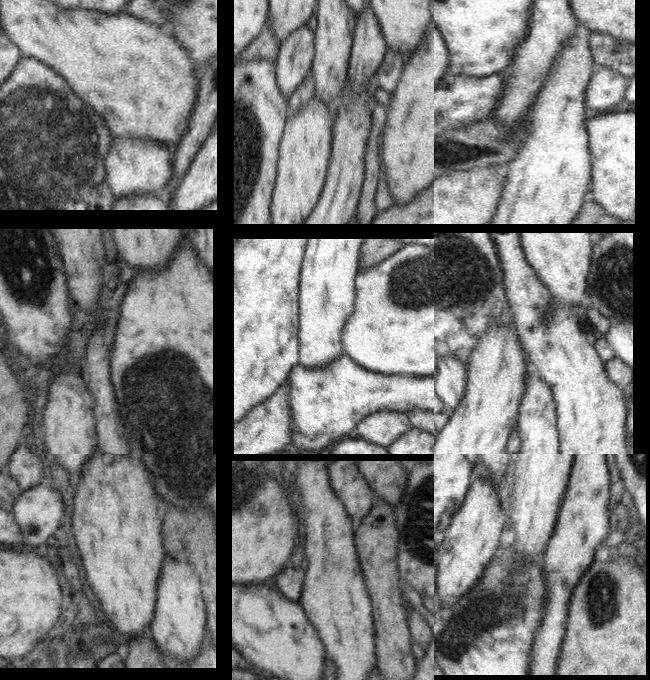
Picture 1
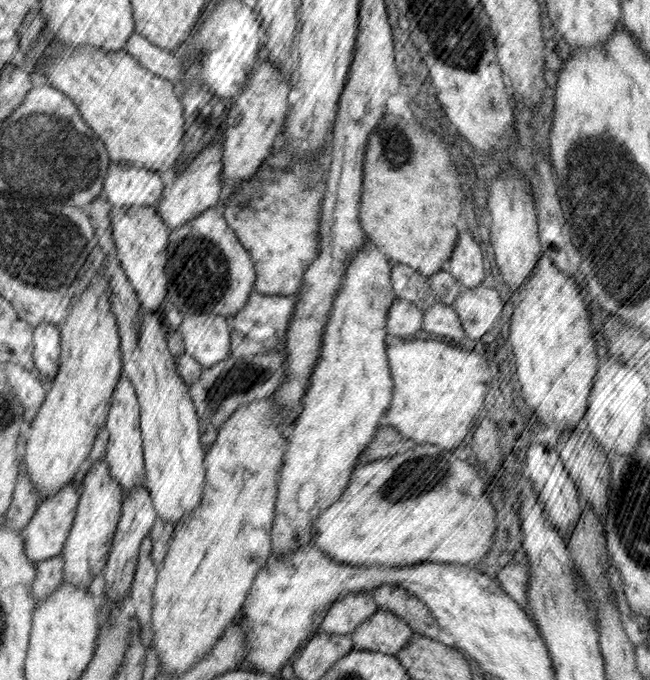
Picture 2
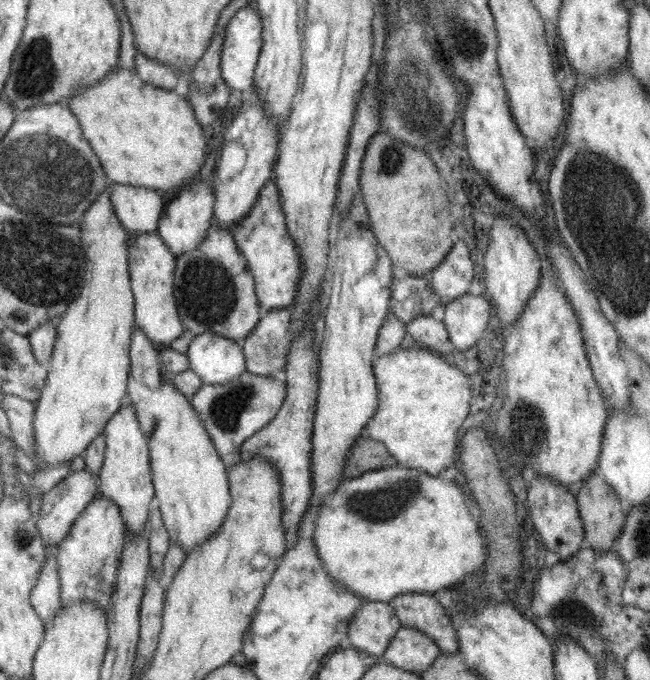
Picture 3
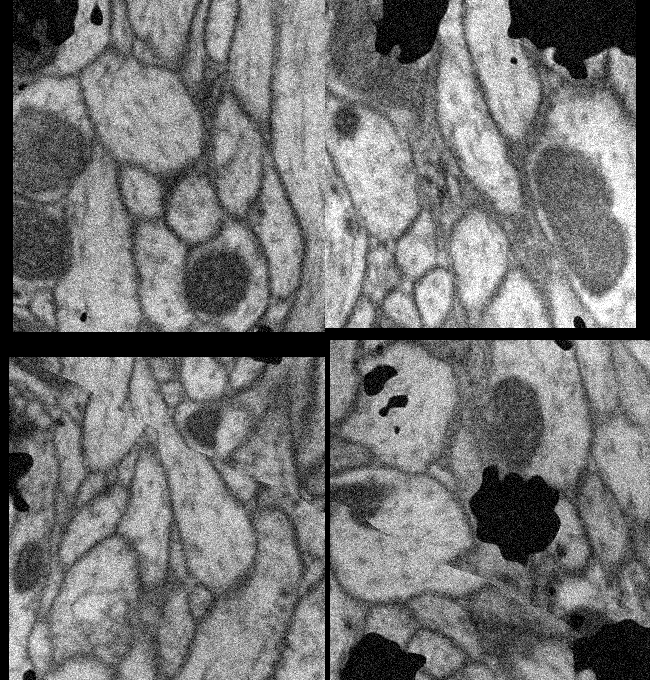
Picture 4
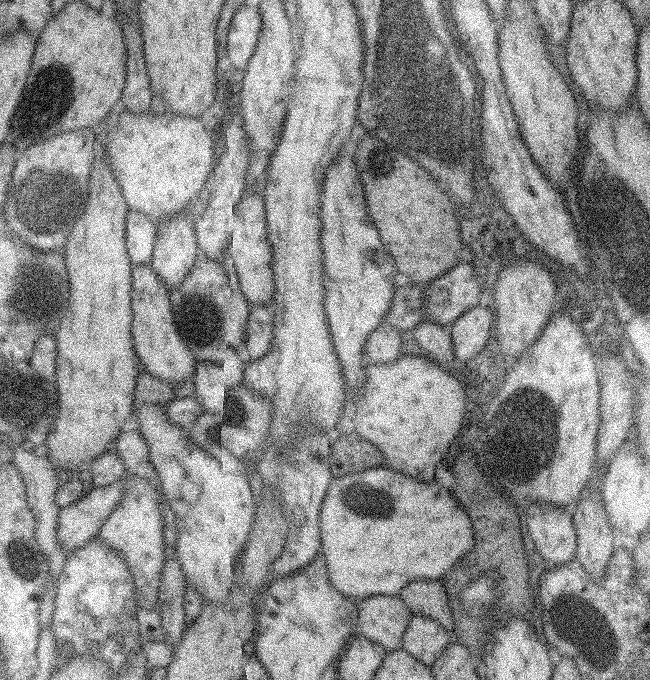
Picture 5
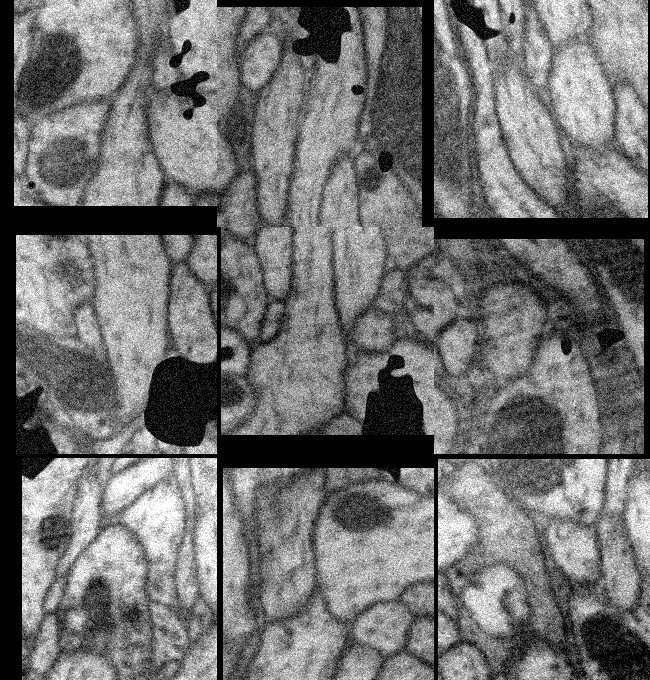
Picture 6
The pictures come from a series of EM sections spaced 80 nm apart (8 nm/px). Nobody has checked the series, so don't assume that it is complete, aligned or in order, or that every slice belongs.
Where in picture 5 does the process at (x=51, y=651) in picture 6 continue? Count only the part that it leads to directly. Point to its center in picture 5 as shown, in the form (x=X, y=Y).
(x=46, y=652)

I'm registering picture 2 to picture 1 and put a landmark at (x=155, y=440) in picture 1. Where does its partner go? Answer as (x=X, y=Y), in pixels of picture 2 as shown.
(x=595, y=229)

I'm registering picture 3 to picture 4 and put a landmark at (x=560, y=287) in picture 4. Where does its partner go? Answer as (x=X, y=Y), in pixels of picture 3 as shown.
(x=593, y=313)

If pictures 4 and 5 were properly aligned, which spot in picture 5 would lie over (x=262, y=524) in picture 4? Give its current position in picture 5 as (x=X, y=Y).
(x=260, y=485)

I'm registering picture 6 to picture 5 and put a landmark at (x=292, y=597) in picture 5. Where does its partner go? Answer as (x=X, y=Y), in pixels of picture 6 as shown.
(x=289, y=628)

